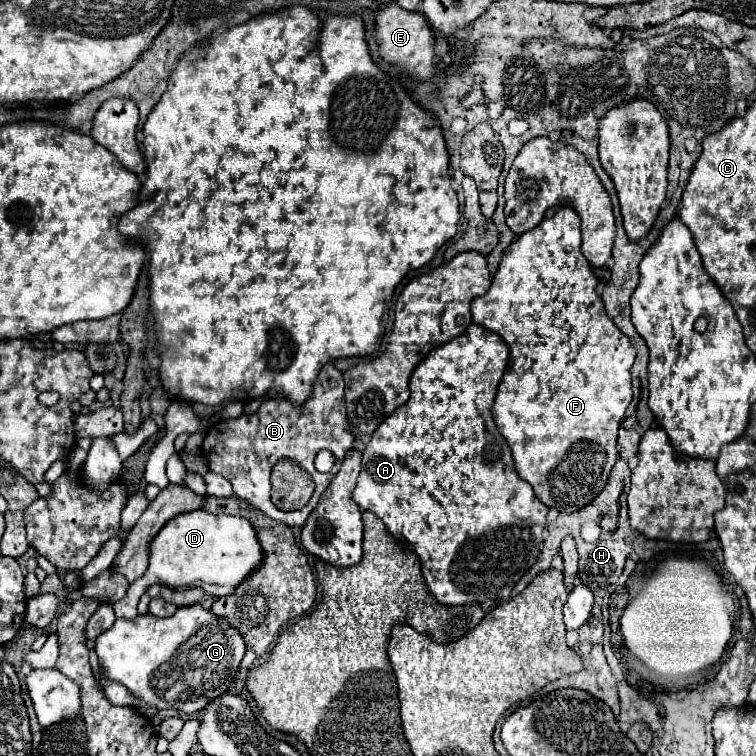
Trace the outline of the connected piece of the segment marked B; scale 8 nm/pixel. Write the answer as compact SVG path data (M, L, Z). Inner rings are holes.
M328 363L322 367L318 379L314 381L312 395L306 399L306 403L292 405L284 397L268 397L256 413L216 423L206 433L202 453L208 457L210 471L224 475L232 483L234 493L238 497L250 501L254 507L258 507L262 513L266 513L276 521L282 521L290 527L302 527L314 505L318 505L318 499L324 493L326 485L338 473L346 451L352 447L354 437L350 433L344 407L344 377L332 363ZM322 449L332 451L336 457L336 463L328 473L318 473L314 469L314 457ZM282 457L290 457L298 465L302 465L302 469L306 469L316 483L312 499L302 509L296 511L280 511L270 501L270 471L274 463Z

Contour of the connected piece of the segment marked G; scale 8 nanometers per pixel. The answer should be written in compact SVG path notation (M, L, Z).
M186 605L178 607L172 617L154 617L154 615L138 615L130 621L116 619L114 625L104 631L96 639L96 653L104 667L104 673L110 681L118 681L126 685L134 695L142 701L156 705L158 709L178 709L182 713L198 713L218 695L224 695L230 683L238 675L240 661L246 653L246 643L236 627L232 627L222 617L214 617L210 609L202 605Z

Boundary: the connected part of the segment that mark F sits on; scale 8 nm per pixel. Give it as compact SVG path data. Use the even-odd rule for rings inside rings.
M550 207L544 215L544 219L540 221L538 227L534 227L532 231L522 233L516 241L512 241L502 257L502 263L496 271L496 277L492 281L492 287L488 289L488 293L484 297L478 297L472 301L472 321L498 333L510 347L510 365L508 371L504 373L502 383L498 385L498 393L496 393L496 401L492 407L492 417L498 425L498 431L506 437L514 461L516 461L516 469L518 475L528 481L536 493L536 497L548 505L558 509L560 513L574 513L582 507L586 507L588 503L594 501L594 497L604 489L610 469L616 463L618 455L616 455L616 437L618 437L618 425L632 401L632 377L630 377L630 367L634 363L636 357L636 349L632 347L630 339L614 325L614 321L608 317L602 299L596 293L596 285L598 279L592 273L590 263L586 261L586 257L580 251L580 217L572 207Z

